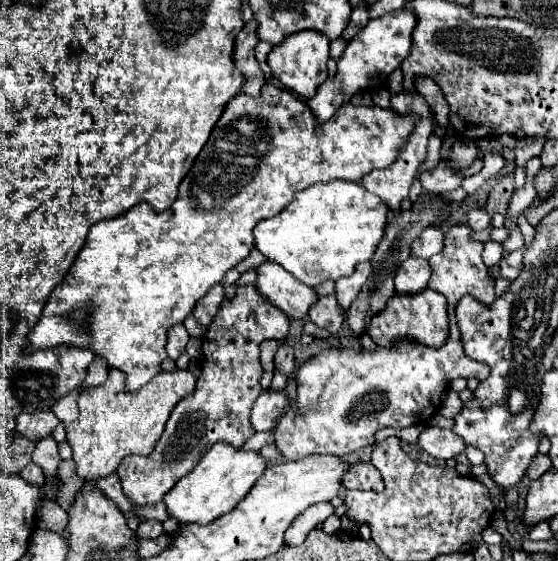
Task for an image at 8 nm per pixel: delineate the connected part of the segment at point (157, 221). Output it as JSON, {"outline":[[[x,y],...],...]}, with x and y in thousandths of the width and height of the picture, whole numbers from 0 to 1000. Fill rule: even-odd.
{"outline":[[[487,157],[484,164],[470,164],[470,171],[459,175],[459,178],[462,178],[459,189],[455,189],[455,193],[459,193],[459,203],[437,203],[437,207],[427,207],[427,171],[416,175],[416,178],[405,185],[405,193],[401,193],[394,214],[387,217],[387,225],[384,225],[384,232],[380,232],[380,239],[376,239],[376,250],[369,253],[362,275],[358,275],[355,285],[351,285],[351,292],[355,292],[366,307],[362,307],[362,310],[351,310],[351,307],[344,307],[344,303],[337,307],[337,314],[333,314],[333,317],[326,321],[326,328],[323,328],[315,360],[312,360],[301,374],[280,381],[262,360],[254,360],[254,364],[247,364],[244,371],[233,371],[229,378],[222,378],[222,381],[215,381],[215,385],[208,385],[208,389],[194,389],[194,392],[172,396],[172,399],[161,406],[158,424],[154,424],[154,435],[151,435],[151,442],[143,446],[143,453],[140,453],[133,474],[129,474],[125,485],[115,492],[111,506],[104,506],[100,517],[90,524],[90,531],[86,531],[79,553],[75,553],[75,563],[72,563],[68,578],[65,578],[65,581],[57,585],[57,592],[50,595],[54,620],[57,620],[57,624],[68,624],[68,620],[93,620],[93,617],[125,613],[125,610],[136,613],[136,617],[161,620],[168,631],[186,635],[186,638],[194,642],[194,652],[197,652],[197,656],[211,656],[211,660],[219,660],[219,663],[226,667],[226,695],[247,695],[247,692],[254,692],[262,681],[269,681],[269,677],[287,663],[287,649],[290,649],[290,642],[297,638],[297,627],[294,627],[297,588],[301,588],[305,581],[312,581],[315,574],[326,574],[326,570],[341,560],[341,553],[348,549],[348,542],[351,542],[384,506],[398,503],[401,488],[405,488],[412,478],[419,478],[427,467],[434,467],[437,460],[444,460],[448,446],[455,442],[455,417],[452,417],[452,410],[455,410],[455,403],[459,403],[466,392],[502,381],[502,378],[523,360],[523,353],[527,353],[530,342],[538,342],[538,339],[545,339],[545,335],[552,335],[552,332],[559,332],[559,328],[566,328],[566,324],[591,324],[591,321],[602,321],[602,317],[645,324],[645,321],[649,321],[656,310],[663,310],[667,303],[699,296],[703,289],[710,289],[717,267],[720,267],[724,257],[731,253],[731,246],[735,246],[735,239],[738,239],[738,232],[742,232],[742,221],[746,221],[746,210],[742,210],[738,203],[728,203],[728,207],[724,207],[724,203],[706,200],[703,193],[681,193],[681,189],[631,189],[631,185],[609,189],[609,193],[602,196],[602,203],[599,203],[588,217],[577,217],[577,221],[573,221],[573,217],[566,214],[566,207],[559,203],[559,196],[548,189],[548,182],[541,182],[530,168],[523,168],[523,164],[516,164],[516,160],[502,160],[502,157]],[[151,542],[158,542],[158,553],[161,553],[161,567],[158,567],[158,588],[161,588],[161,592],[158,592],[158,595],[151,595],[151,592],[147,592],[136,578],[129,578],[125,570],[108,567],[111,560],[118,560],[118,556],[125,556],[125,553],[133,553],[133,549],[143,549],[143,545],[151,545]]]}

